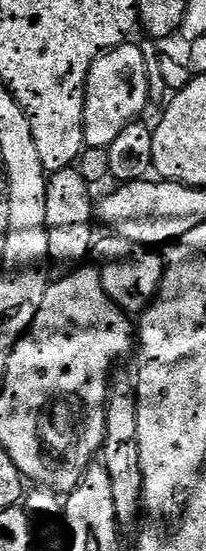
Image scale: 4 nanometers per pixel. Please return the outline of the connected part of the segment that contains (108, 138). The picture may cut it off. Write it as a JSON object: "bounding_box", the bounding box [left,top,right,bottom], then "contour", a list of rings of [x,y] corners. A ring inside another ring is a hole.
{"bounding_box":[83,41,150,149],"contour":[[[126,41],[112,47],[99,56],[91,65],[85,82],[85,104],[83,105],[83,125],[85,126],[85,146],[106,149],[127,129],[127,125],[138,122],[150,106],[147,68],[143,53],[136,42]]]}

